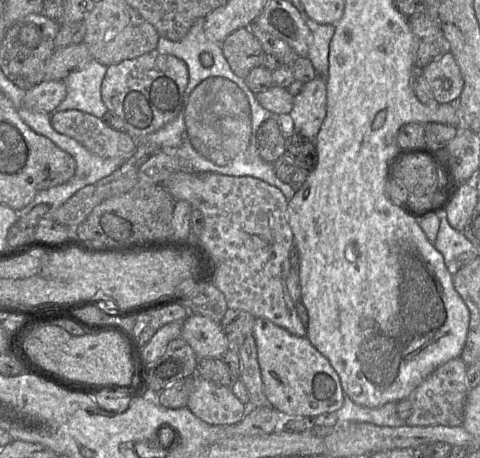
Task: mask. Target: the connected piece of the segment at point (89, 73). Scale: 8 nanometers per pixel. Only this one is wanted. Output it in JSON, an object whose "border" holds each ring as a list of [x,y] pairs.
{"border":[[[92,59],[85,67],[67,76],[63,81],[66,97],[50,113],[76,109],[102,118],[108,111],[101,96],[101,85],[107,66]]]}

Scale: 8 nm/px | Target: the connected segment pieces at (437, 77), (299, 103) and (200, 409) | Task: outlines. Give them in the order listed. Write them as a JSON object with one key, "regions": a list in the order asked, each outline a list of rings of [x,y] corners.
{"regions":[[[[449,50],[420,71],[438,103],[457,101],[464,81],[459,65]]],[[[316,76],[304,85],[303,90],[294,97],[294,105],[289,113],[294,122],[294,131],[315,141],[327,112],[326,79]]],[[[196,374],[186,407],[211,425],[236,424],[248,411],[230,387],[214,384]]]]}

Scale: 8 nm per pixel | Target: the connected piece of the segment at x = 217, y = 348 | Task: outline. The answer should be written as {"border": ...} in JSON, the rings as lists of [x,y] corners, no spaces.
{"border":[[[190,313],[183,321],[180,335],[198,358],[221,358],[229,349],[220,323],[209,317]]]}

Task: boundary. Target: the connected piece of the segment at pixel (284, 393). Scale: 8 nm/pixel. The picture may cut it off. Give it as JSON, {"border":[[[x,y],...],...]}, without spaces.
{"border":[[[255,317],[253,335],[264,394],[270,403],[269,406],[282,415],[282,421],[286,419],[286,416],[316,417],[337,412],[342,407],[344,392],[340,378],[329,360],[310,343],[307,337],[295,336],[269,319],[261,317]]]}

